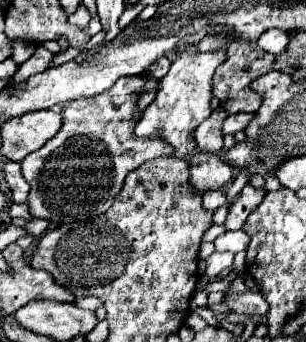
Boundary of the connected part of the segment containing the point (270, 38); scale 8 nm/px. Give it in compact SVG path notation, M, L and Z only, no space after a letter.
M271 28L271 30L263 32L263 36L259 36L257 46L261 46L261 48L267 50L267 52L277 54L277 52L283 52L283 50L285 50L287 42L289 42L289 36L287 36L285 32L281 32L281 30L277 30L277 28Z

